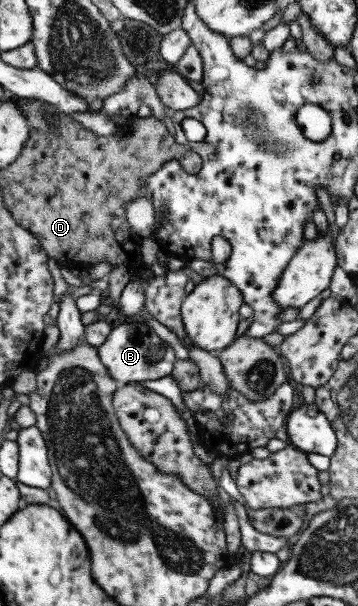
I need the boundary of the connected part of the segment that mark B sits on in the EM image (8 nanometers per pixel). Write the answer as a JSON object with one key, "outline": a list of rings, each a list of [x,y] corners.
{"outline":[[[133,320],[130,322],[116,321],[103,344],[97,349],[99,360],[107,369],[109,378],[118,385],[129,382],[143,383],[147,380],[159,380],[169,375],[176,358],[165,341],[159,339],[152,330],[145,327],[145,322]]]}

